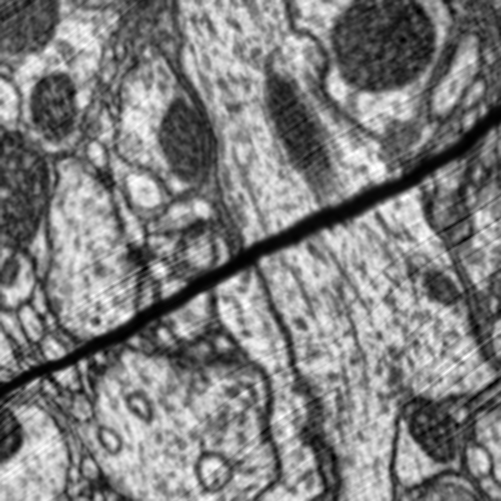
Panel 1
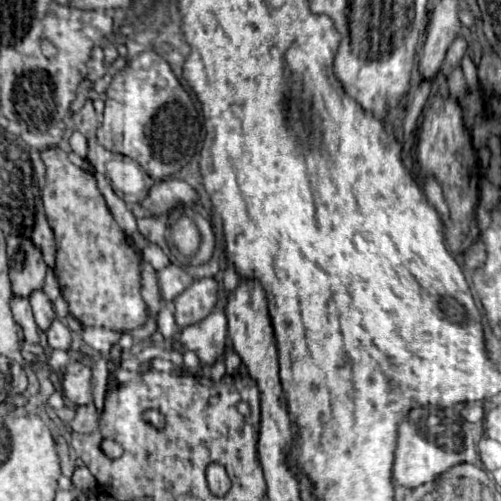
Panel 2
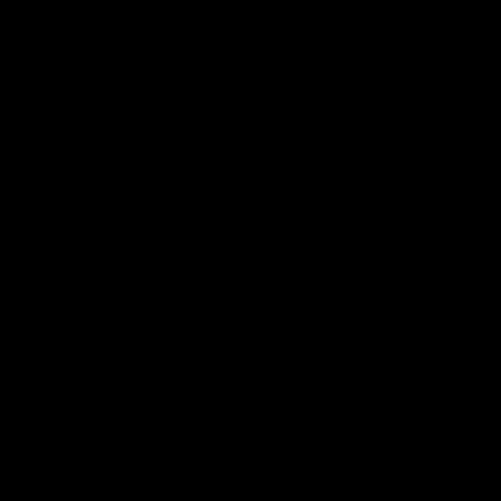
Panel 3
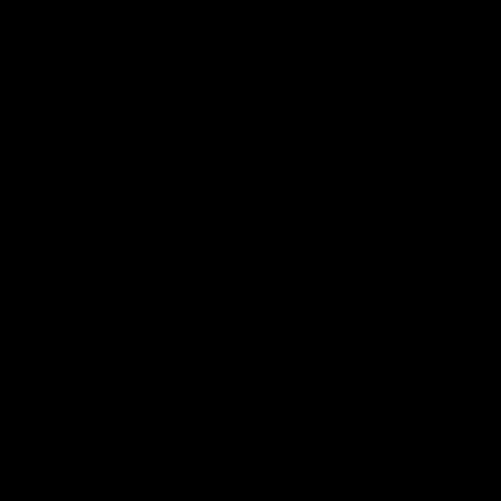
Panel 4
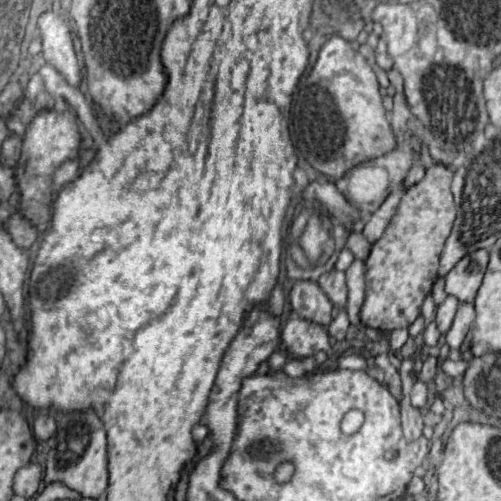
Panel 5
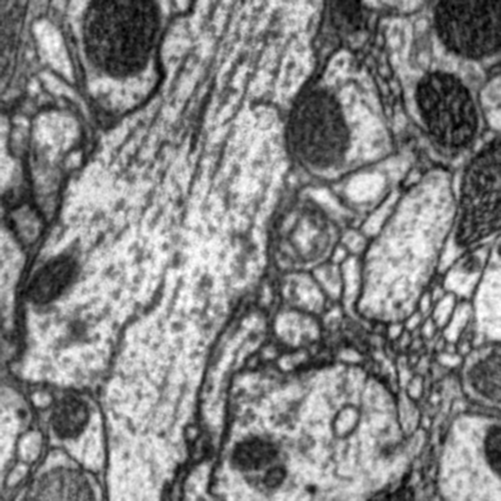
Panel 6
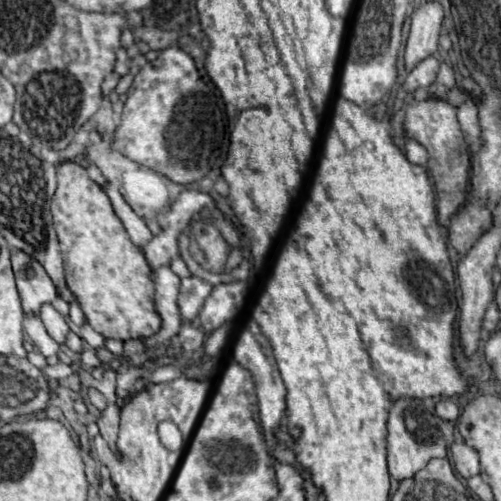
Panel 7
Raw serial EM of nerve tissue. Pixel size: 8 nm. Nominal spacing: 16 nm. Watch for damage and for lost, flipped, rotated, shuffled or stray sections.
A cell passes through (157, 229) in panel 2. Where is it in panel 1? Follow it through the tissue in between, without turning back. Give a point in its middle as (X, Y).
(161, 246)

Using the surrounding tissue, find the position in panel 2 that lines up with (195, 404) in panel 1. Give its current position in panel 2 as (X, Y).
(207, 416)

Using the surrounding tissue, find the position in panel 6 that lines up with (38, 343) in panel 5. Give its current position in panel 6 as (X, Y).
(28, 339)

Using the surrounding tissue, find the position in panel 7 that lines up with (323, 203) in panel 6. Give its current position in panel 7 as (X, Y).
(188, 209)

